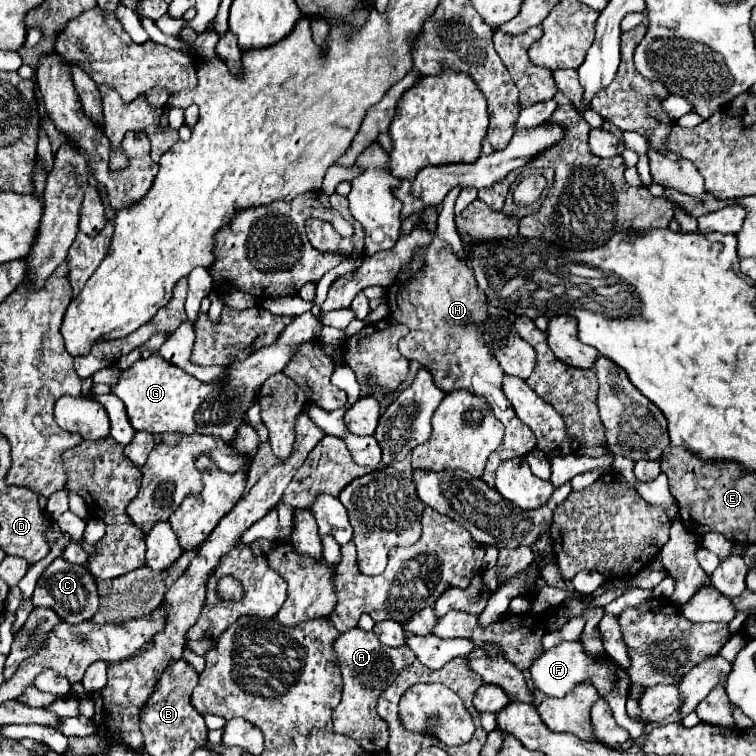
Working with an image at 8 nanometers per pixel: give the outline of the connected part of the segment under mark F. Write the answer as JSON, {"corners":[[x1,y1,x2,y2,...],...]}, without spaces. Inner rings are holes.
{"corners":[[562,641,556,647,548,649,540,659,536,659,530,667,532,673,532,681,536,685,536,689,540,689,542,693,550,695,550,697,564,697,566,693,570,693,578,683,592,683,596,687,596,691,606,699,606,703,610,705,614,719,618,721,620,727,628,729,630,735,634,739,644,735,644,725,634,723,628,715,626,715,626,699,628,699,628,691,630,691,630,679,624,667,620,667,616,661,606,659,606,657,588,657,588,653,584,651,580,641]]}

